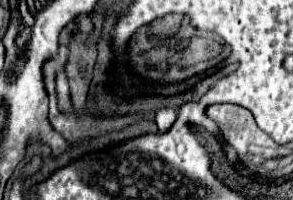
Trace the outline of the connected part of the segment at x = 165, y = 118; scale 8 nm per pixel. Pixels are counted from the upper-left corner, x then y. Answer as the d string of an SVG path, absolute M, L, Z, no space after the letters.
M170 108L158 110L158 114L156 114L156 126L158 126L158 130L160 130L160 132L168 130L168 128L174 124L176 116L178 116L178 114L176 114L176 110L170 110Z

